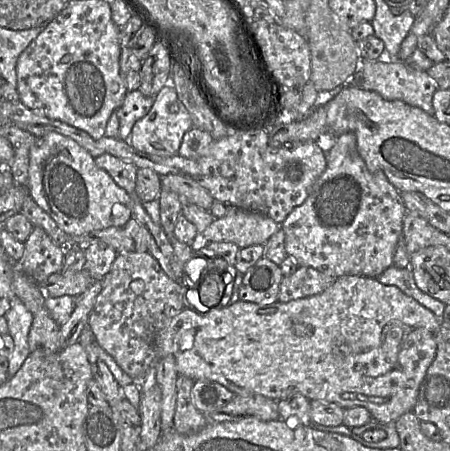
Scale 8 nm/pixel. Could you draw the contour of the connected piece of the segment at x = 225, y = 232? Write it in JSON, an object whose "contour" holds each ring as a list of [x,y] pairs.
{"contour":[[[231,207],[225,216],[214,219],[201,235],[208,242],[230,242],[245,248],[265,245],[280,225],[264,214]]]}

